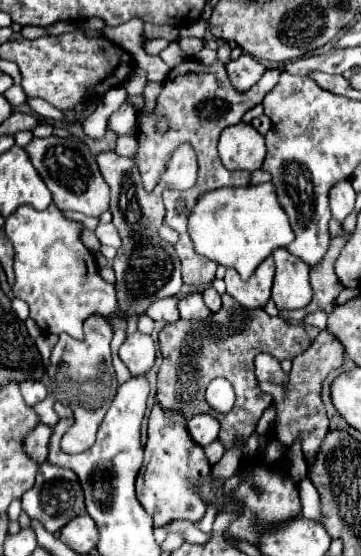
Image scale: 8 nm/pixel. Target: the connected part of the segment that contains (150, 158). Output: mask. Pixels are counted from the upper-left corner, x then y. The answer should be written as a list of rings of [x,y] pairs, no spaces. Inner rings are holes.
[[[223,44],[217,50],[217,62],[211,64],[211,66],[205,66],[195,58],[183,60],[165,78],[163,90],[161,90],[156,108],[152,114],[143,114],[143,98],[141,96],[131,96],[131,100],[135,104],[135,110],[137,110],[137,121],[139,123],[139,130],[137,130],[139,132],[139,136],[137,136],[139,138],[139,152],[135,154],[135,164],[139,166],[139,172],[141,172],[141,178],[143,178],[143,184],[147,186],[147,190],[155,188],[155,184],[163,176],[165,164],[171,158],[175,148],[179,148],[181,144],[187,142],[187,144],[193,146],[193,150],[197,154],[199,178],[197,178],[195,186],[185,190],[185,192],[179,192],[179,190],[173,190],[173,188],[165,190],[165,208],[167,208],[165,224],[181,234],[181,240],[175,246],[175,250],[177,250],[177,254],[181,258],[181,264],[183,264],[183,282],[187,286],[195,286],[197,290],[205,288],[213,282],[217,264],[195,252],[193,242],[189,238],[189,232],[187,232],[187,216],[177,216],[175,214],[175,200],[183,198],[187,204],[195,204],[197,198],[201,194],[209,192],[209,190],[223,188],[223,186],[247,186],[249,184],[251,172],[231,172],[221,164],[221,160],[217,156],[217,140],[219,140],[219,134],[225,126],[241,122],[241,118],[247,110],[261,104],[265,94],[279,82],[279,74],[281,74],[277,68],[269,68],[253,88],[249,88],[247,92],[239,92],[231,86],[227,70],[225,70],[225,62],[229,60],[229,54],[231,54],[231,48],[227,44]],[[163,116],[167,118],[169,126],[167,126],[165,132],[159,132],[157,120]]]

